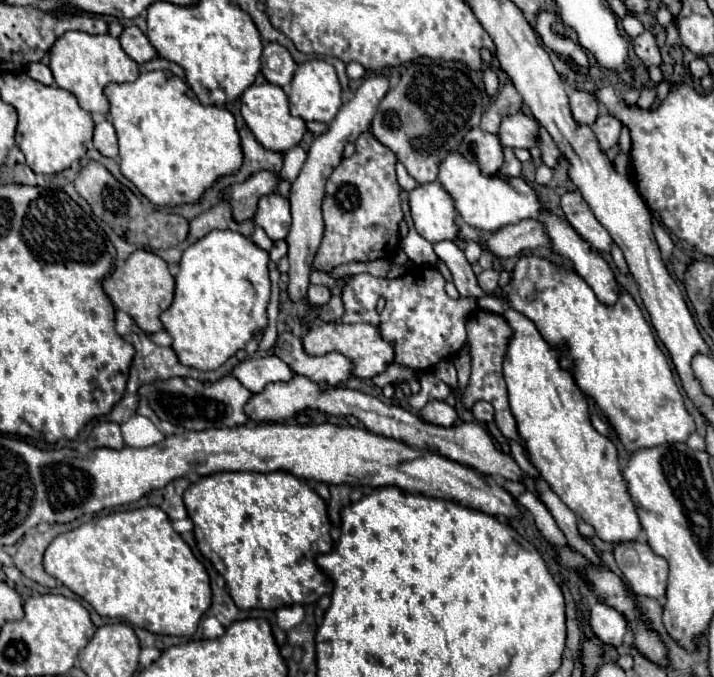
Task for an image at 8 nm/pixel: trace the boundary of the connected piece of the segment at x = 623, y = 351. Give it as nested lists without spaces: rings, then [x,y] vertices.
[[[524,255],[518,259],[512,281],[508,287],[504,287],[504,295],[510,301],[508,305],[526,315],[530,321],[536,323],[540,335],[550,343],[552,349],[560,351],[566,349],[560,355],[560,367],[570,371],[580,391],[596,401],[608,423],[614,427],[618,439],[626,447],[626,451],[646,449],[646,447],[658,447],[664,443],[676,443],[686,441],[690,433],[696,431],[692,415],[684,407],[684,399],[678,391],[678,385],[674,383],[672,369],[656,345],[656,339],[652,335],[652,329],[644,321],[638,305],[634,299],[624,293],[616,305],[606,307],[602,305],[594,291],[588,287],[588,283],[576,275],[574,271],[558,269],[552,263],[548,263],[542,257]]]

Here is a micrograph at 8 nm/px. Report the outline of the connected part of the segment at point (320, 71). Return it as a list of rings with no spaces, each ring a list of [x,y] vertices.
[[[310,59],[298,65],[294,79],[292,79],[292,89],[290,89],[290,113],[294,117],[302,117],[304,121],[320,121],[320,123],[330,123],[332,117],[336,117],[340,105],[342,105],[342,87],[336,77],[336,71],[330,63],[324,59]]]

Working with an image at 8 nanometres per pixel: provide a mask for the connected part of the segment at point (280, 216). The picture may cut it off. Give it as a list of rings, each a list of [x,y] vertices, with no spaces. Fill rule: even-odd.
[[[272,193],[262,197],[258,203],[258,211],[254,223],[260,225],[272,241],[284,241],[288,237],[292,217],[290,217],[290,201],[280,193]]]

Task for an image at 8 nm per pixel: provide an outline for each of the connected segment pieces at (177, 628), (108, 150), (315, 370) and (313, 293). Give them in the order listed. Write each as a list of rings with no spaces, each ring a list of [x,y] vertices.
[[[140,507],[88,521],[68,533],[60,533],[44,551],[44,569],[62,581],[72,593],[82,597],[102,617],[122,619],[130,625],[164,635],[196,633],[200,617],[210,607],[210,579],[204,565],[192,555],[184,539],[172,529],[168,515],[160,507]]]
[[[102,121],[94,129],[94,147],[104,155],[104,157],[118,157],[118,143],[116,143],[116,131],[110,121]]]
[[[292,333],[278,335],[274,345],[274,353],[290,365],[290,369],[298,375],[308,377],[314,383],[328,381],[332,387],[346,383],[354,375],[352,359],[344,357],[342,353],[326,353],[326,355],[308,355],[302,347],[302,341]]]
[[[310,285],[310,287],[308,287],[308,295],[306,295],[306,299],[308,299],[308,305],[310,305],[310,309],[324,307],[324,305],[328,303],[328,299],[330,299],[330,291],[328,291],[328,287]]]

